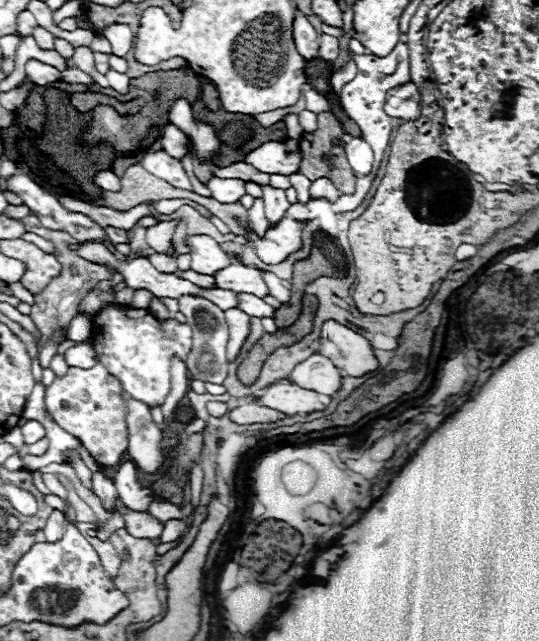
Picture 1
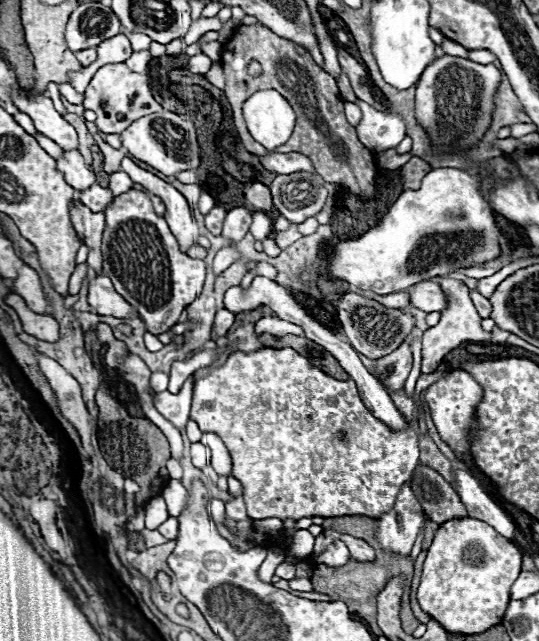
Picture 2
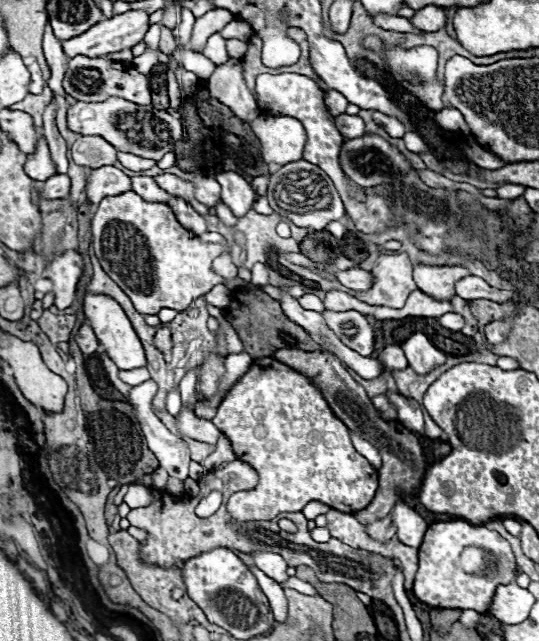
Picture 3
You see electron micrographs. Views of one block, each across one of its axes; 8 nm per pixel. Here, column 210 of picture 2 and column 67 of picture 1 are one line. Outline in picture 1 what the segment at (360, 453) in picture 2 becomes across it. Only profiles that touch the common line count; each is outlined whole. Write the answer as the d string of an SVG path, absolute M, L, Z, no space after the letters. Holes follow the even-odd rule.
M100 362L88 370L70 366L64 376L56 376L46 388L46 412L60 428L76 436L102 468L116 466L128 450L128 408L122 396L122 382Z

